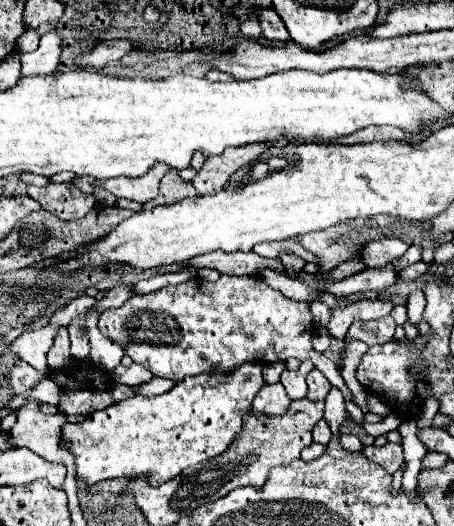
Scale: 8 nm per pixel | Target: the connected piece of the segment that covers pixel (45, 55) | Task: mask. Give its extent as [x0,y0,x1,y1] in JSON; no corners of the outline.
[19,30,61,74]

